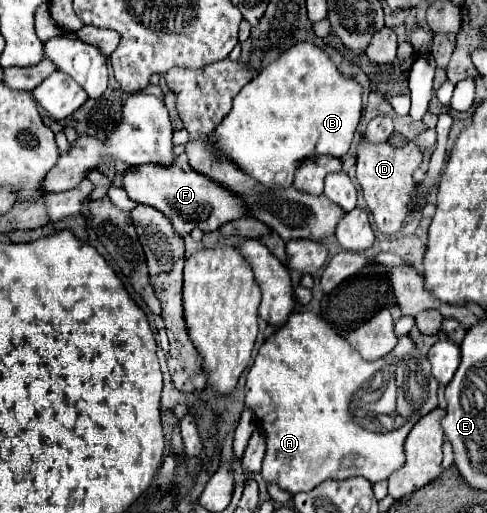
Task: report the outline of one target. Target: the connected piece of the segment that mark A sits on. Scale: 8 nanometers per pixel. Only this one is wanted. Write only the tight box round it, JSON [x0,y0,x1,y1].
[245,312,437,494]

